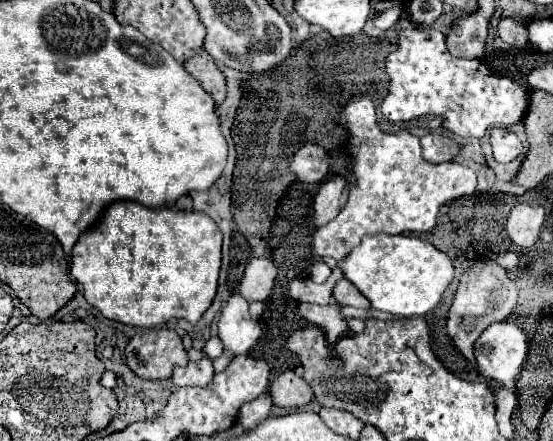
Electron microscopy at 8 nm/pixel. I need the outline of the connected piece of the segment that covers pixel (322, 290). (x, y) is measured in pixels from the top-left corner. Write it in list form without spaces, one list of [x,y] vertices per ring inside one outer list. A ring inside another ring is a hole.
[[[335,267],[331,277],[321,285],[309,281],[308,278],[294,278],[289,284],[289,294],[299,303],[303,303],[303,301],[307,301],[307,303],[327,303],[333,297],[331,289],[335,287],[335,283],[341,277],[343,277],[343,271],[339,271],[339,267]]]

